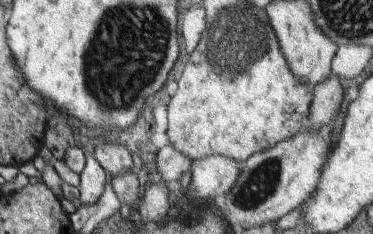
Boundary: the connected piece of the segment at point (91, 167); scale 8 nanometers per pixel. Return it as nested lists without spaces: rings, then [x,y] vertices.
[[[90,148],[85,149],[86,164],[83,172],[80,175],[80,186],[78,189],[81,192],[81,201],[84,205],[93,205],[99,201],[103,188],[105,188],[105,180],[107,173],[97,162]]]

